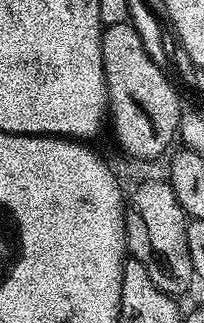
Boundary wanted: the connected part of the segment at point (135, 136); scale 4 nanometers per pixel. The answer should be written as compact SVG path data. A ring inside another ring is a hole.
M109 24L103 29L102 62L108 87L106 112L110 120L112 116L112 132L117 142L140 160L152 160L164 151L167 153L180 130L180 96L168 81L167 71L146 54L131 24Z

